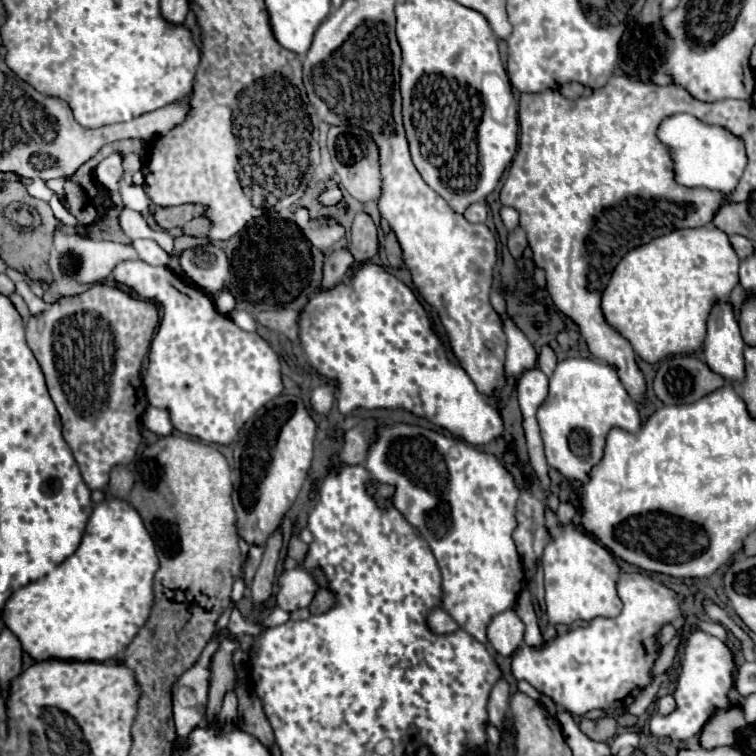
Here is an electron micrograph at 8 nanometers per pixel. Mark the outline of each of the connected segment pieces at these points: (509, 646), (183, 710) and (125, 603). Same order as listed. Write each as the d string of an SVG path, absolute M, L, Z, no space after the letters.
M513 608L497 614L487 628L491 646L503 656L511 656L521 646L523 632L525 632L525 624L521 622L521 618Z
M211 640L201 658L173 684L173 718L177 736L185 738L205 718L207 692L209 692L209 660L217 650L217 642Z
M103 500L91 514L81 546L51 574L23 586L5 604L3 622L19 638L33 660L93 660L107 662L129 646L153 608L153 576L159 568L155 544L139 514L123 500Z

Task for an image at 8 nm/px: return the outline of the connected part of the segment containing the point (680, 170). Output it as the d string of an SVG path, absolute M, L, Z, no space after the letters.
M675 114L659 126L659 140L671 150L675 162L675 180L681 186L703 186L719 192L733 192L747 164L745 146L739 138L719 126L709 126L691 114Z

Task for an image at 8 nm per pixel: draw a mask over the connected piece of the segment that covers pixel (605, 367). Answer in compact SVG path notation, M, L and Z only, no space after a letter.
M565 358L549 378L549 396L537 410L537 422L549 466L565 478L587 482L589 470L601 460L605 436L613 426L629 432L641 428L637 402L621 384L613 366L591 358Z

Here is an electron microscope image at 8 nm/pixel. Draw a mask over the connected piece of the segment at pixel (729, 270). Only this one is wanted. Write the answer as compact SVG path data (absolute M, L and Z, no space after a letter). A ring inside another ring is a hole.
M713 224L675 230L667 236L659 236L649 244L627 252L627 256L623 256L623 260L615 266L615 272L611 274L611 280L603 292L603 314L607 322L631 342L633 350L645 362L655 364L665 356L693 354L703 344L705 322L713 304L727 302L731 290L737 286L739 262L741 260L731 248L729 236L719 232L719 228Z

